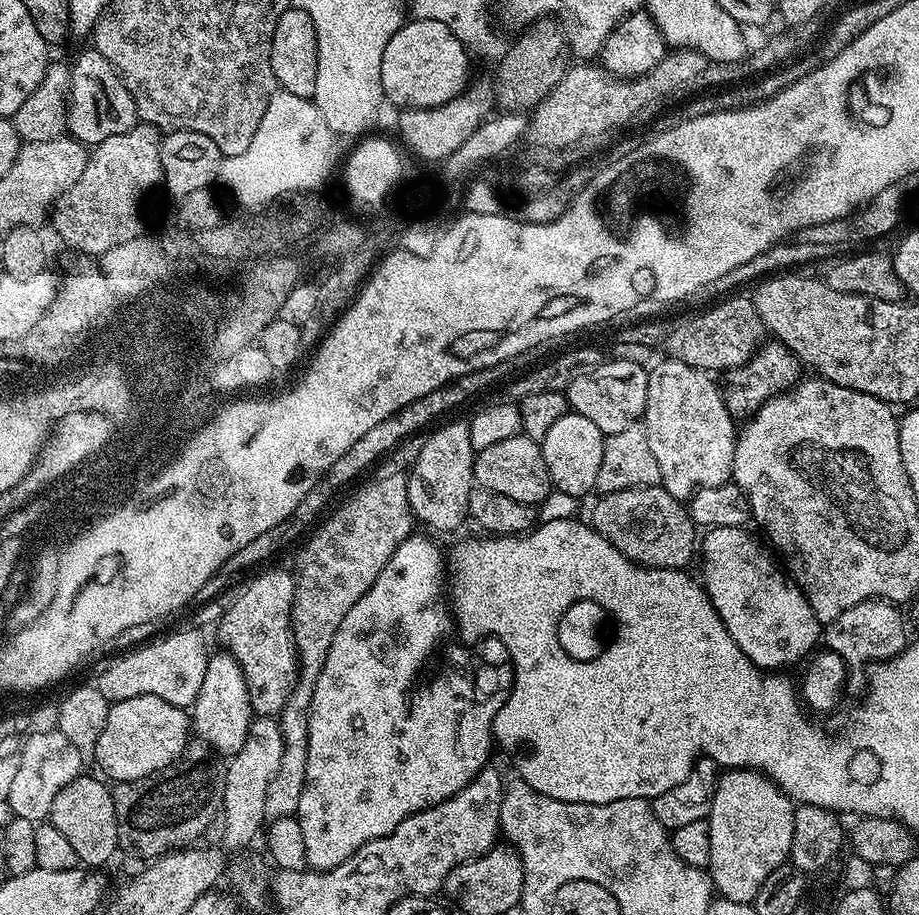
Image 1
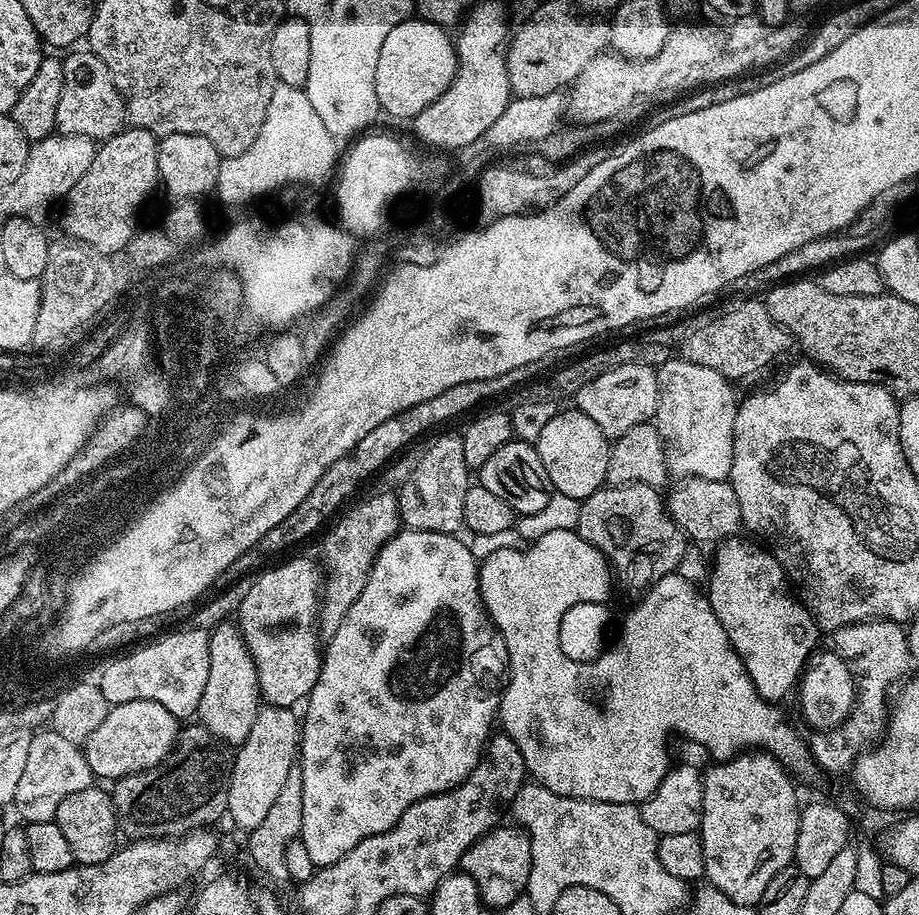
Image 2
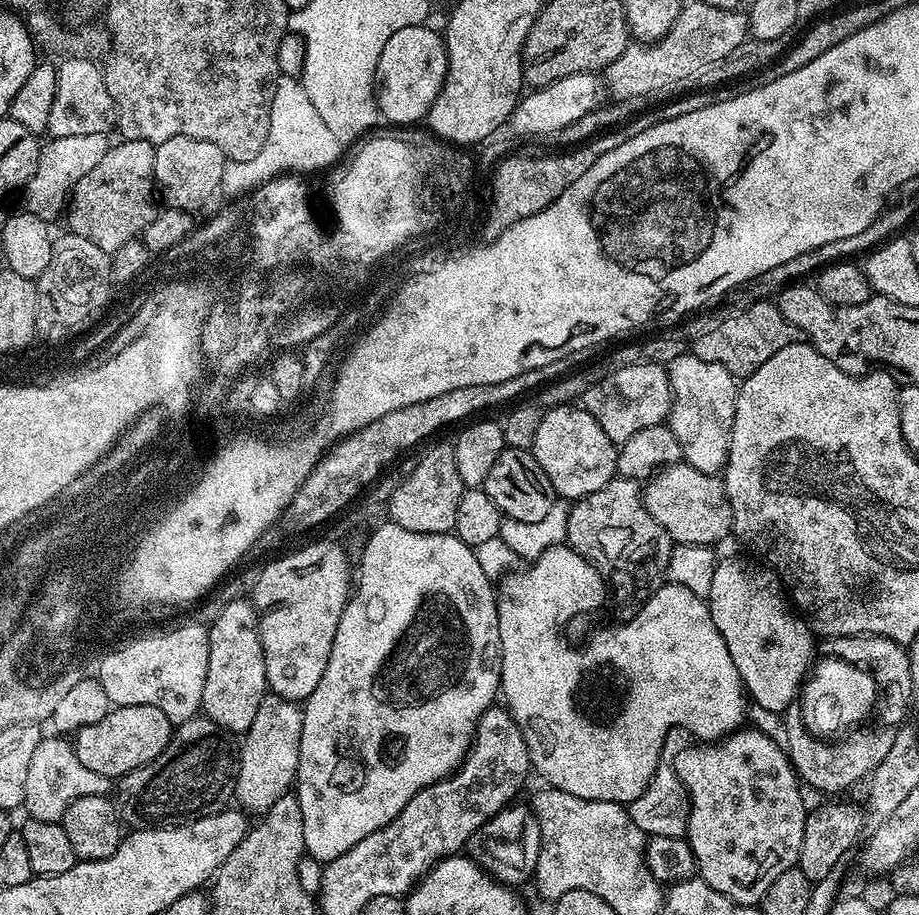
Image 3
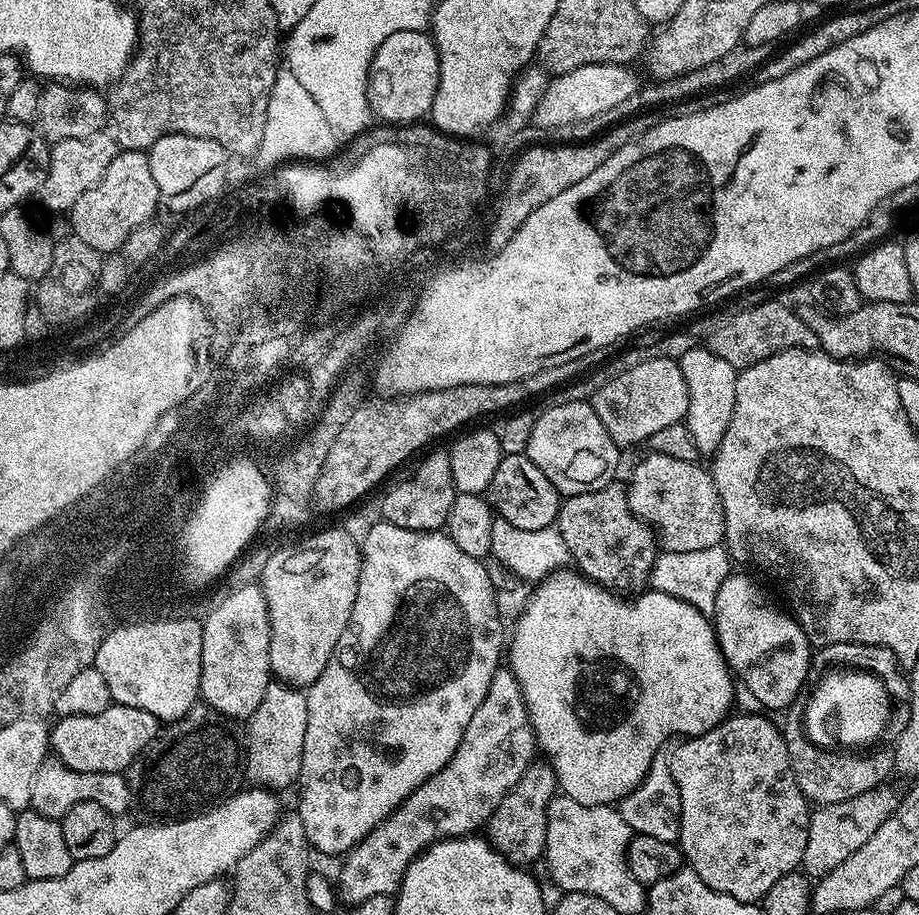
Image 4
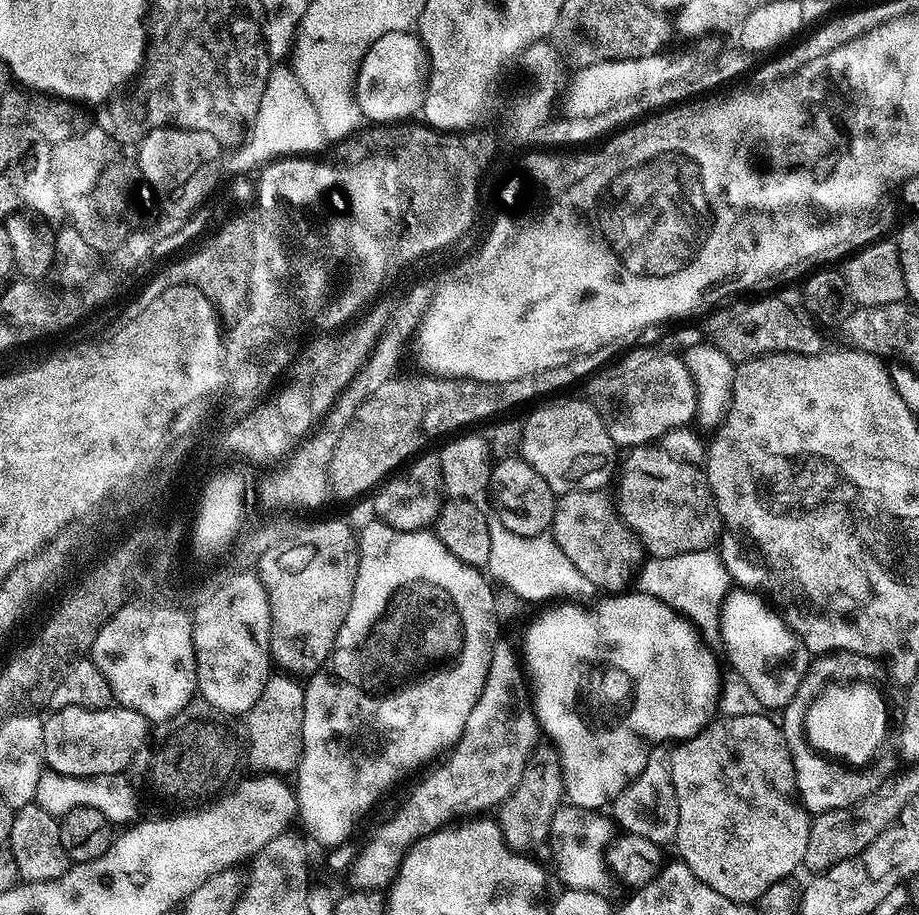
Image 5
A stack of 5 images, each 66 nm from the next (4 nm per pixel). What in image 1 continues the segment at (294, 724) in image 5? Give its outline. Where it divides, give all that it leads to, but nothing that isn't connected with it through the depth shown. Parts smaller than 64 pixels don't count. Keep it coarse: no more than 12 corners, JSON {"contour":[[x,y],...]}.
{"contour":[[256,716],[223,769],[223,847],[247,849],[266,824],[278,774],[279,719]]}

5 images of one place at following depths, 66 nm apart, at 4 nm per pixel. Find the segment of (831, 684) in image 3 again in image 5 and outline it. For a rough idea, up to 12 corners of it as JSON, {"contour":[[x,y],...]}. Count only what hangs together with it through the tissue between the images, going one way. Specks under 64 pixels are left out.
{"contour":[[870,682],[829,685],[807,711],[809,747],[852,768],[888,726]]}

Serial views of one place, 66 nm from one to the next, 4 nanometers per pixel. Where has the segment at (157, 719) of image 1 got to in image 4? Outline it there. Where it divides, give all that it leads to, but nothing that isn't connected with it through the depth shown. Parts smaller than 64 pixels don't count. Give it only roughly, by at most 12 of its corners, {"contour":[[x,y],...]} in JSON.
{"contour":[[115,702],[60,716],[51,755],[123,773],[158,736],[154,714]]}

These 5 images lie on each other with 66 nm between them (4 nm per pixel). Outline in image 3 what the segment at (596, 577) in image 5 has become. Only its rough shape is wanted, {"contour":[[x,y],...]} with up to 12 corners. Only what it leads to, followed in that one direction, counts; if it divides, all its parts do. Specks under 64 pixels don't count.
{"contour":[[635,480],[571,505],[567,543],[624,608],[660,587],[674,542]]}

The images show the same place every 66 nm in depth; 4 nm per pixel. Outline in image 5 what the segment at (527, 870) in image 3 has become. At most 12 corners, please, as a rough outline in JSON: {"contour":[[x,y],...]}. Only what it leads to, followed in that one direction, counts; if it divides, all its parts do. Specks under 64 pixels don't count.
{"contour":[[537,743],[498,809],[516,852],[551,837],[564,799],[560,753]]}

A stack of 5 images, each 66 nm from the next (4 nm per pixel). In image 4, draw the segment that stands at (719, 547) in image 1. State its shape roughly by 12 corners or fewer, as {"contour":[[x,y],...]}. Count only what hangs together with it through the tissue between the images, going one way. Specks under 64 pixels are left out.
{"contour":[[746,576],[718,586],[714,627],[764,708],[797,703],[813,645]]}

